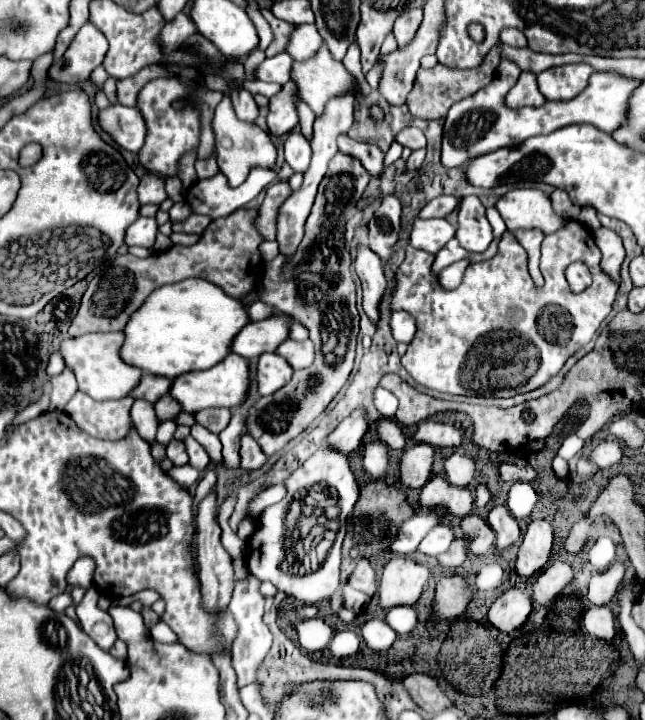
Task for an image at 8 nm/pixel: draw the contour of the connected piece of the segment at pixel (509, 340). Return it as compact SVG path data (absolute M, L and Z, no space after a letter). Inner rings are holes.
M568 221L564 229L544 237L540 259L540 273L544 277L542 287L534 285L526 267L526 251L508 231L498 245L496 257L468 265L464 281L452 291L444 289L438 283L436 273L432 271L434 259L436 257L432 257L430 253L412 249L412 245L406 247L406 259L394 275L396 289L390 299L390 309L406 311L416 319L416 335L408 345L406 355L402 357L404 369L416 383L452 395L514 397L546 385L564 367L566 359L594 337L600 323L612 311L612 303L618 291L618 283L606 277L600 269L600 255L594 239L578 221ZM574 261L584 261L593 277L592 285L578 294L570 291L564 277L566 267Z

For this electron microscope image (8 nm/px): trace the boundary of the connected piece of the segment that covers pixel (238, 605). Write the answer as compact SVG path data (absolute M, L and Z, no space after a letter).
M246 577L242 581L236 581L232 601L228 605L230 613L234 615L234 619L238 623L238 637L232 645L232 667L236 671L238 687L244 687L244 685L256 681L256 671L258 671L260 663L264 661L264 657L268 655L268 649L272 647L272 633L270 633L268 625L262 619L262 615L264 615L264 597L260 595L258 585L260 585L260 581L256 577Z

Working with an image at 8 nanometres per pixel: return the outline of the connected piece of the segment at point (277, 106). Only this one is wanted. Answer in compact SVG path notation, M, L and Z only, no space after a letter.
M292 79L270 99L268 129L272 135L284 135L298 125L298 101L300 95Z

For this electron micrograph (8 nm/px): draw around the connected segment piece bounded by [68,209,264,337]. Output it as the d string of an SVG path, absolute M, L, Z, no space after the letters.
M238 209L230 217L214 219L208 225L208 229L202 233L202 239L192 247L172 245L170 249L162 253L154 253L148 259L138 259L130 253L118 255L102 271L98 271L88 283L80 301L80 309L70 323L68 335L78 337L90 331L122 331L128 317L144 303L144 299L154 289L166 283L176 283L190 277L212 281L214 285L220 285L224 293L236 299L246 297L256 287L260 265L262 265L258 245L264 239L256 233L256 227L252 225L252 219L256 217L256 213L258 213L256 209L252 211Z

